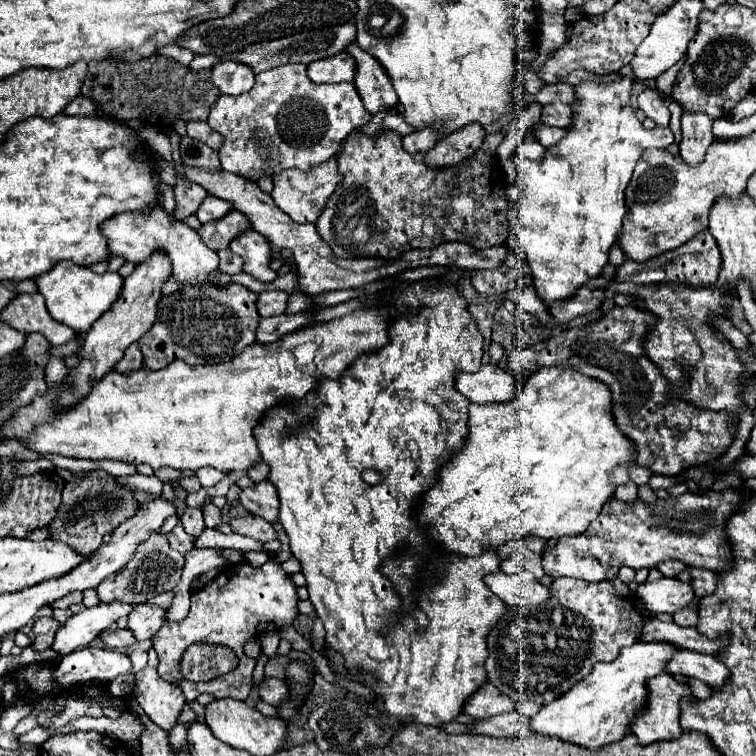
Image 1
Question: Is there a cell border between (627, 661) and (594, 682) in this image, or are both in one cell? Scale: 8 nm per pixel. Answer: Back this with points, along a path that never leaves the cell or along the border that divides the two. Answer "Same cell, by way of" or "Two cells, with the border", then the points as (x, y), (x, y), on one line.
Same cell, by way of (625, 676)

